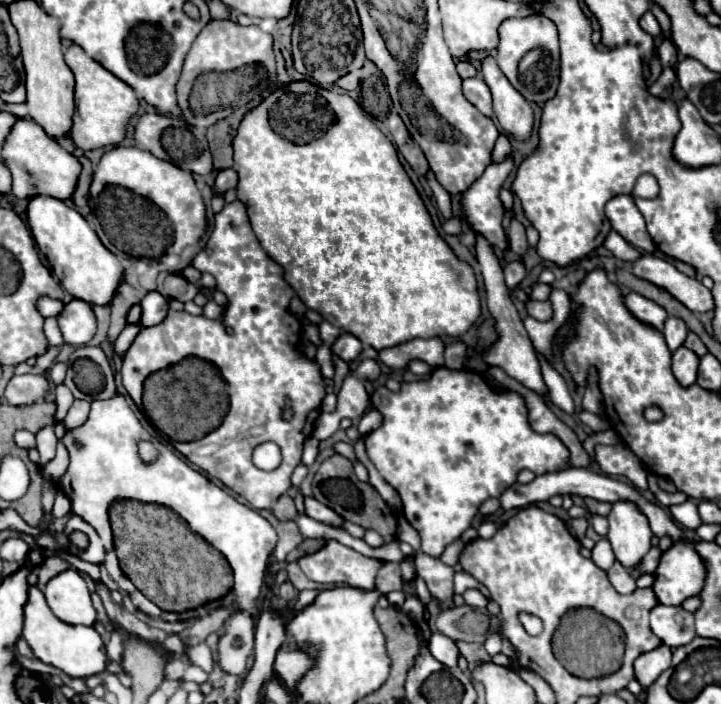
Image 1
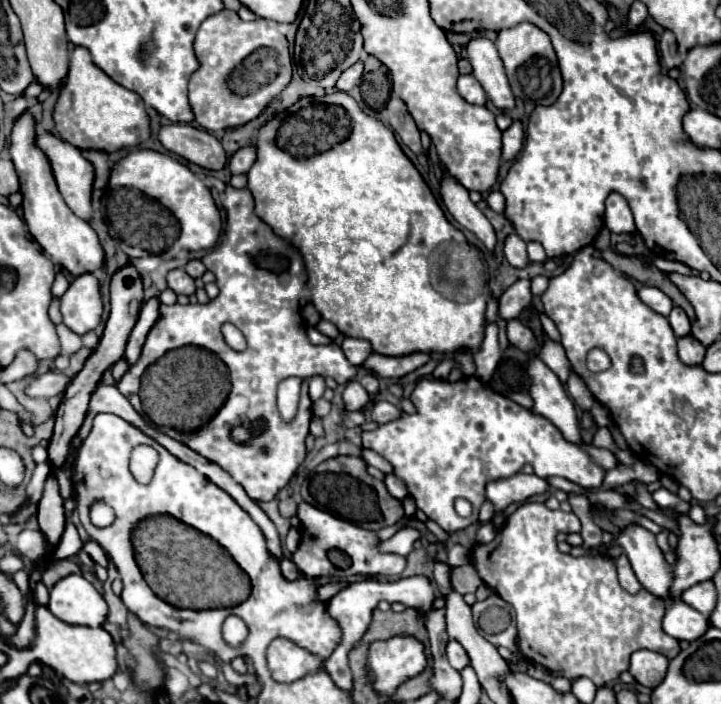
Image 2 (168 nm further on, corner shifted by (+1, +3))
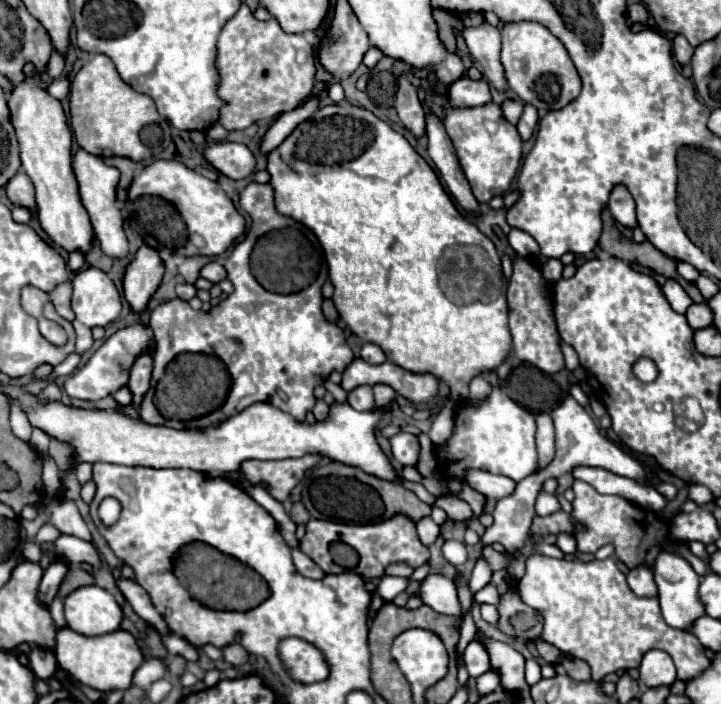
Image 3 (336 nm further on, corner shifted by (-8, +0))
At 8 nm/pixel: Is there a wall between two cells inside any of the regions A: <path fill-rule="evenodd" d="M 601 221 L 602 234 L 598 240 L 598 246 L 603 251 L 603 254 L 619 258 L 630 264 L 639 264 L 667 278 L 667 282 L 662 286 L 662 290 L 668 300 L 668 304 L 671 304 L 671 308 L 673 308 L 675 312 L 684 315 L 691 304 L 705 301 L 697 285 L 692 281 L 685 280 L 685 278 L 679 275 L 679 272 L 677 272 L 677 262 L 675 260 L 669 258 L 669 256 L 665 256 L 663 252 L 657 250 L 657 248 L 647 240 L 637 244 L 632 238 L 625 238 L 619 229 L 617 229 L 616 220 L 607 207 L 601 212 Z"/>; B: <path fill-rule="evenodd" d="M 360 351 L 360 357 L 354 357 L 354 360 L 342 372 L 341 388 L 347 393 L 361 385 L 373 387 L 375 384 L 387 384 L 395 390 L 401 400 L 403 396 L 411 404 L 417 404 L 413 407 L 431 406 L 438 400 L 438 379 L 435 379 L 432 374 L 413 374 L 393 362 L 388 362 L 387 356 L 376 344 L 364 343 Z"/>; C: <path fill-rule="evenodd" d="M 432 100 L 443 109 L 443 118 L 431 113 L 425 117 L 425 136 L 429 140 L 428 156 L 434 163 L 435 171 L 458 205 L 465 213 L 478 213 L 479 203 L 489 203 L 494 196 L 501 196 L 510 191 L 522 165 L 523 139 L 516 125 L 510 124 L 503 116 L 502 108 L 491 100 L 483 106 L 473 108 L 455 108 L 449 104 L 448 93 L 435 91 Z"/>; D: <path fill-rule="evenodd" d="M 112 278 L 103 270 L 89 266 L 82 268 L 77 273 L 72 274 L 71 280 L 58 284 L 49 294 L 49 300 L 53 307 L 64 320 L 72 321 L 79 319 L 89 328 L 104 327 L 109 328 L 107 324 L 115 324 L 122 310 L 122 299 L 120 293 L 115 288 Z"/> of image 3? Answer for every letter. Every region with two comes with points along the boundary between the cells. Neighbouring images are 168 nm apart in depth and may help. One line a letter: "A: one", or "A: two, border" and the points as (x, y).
A: two, border (667, 279), (674, 279), (693, 302)
B: two, border (359, 357), (373, 364), (386, 361)
C: two, border (442, 119), (441, 121), (452, 143), (460, 169), (470, 185), (472, 194), (480, 202)
D: two, border (71, 280), (71, 308), (76, 318)

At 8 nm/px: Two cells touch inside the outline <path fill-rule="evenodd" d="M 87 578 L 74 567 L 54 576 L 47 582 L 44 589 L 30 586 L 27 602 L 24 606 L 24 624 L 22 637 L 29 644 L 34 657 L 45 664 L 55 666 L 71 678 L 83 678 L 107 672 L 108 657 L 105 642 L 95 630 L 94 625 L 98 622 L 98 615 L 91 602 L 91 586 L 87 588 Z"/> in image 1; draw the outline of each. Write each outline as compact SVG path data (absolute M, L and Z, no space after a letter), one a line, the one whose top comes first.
M74 567L68 568L67 571L61 572L61 574L54 576L44 586L44 596L46 602L53 611L53 614L67 624L80 625L80 626L92 626L98 622L98 615L95 612L95 608L91 602L91 586L87 588L87 578L82 573L78 572Z
M30 586L24 606L22 637L29 644L34 657L45 664L55 666L71 678L83 678L107 672L108 657L105 642L92 626L80 626L61 622L46 602L44 591Z

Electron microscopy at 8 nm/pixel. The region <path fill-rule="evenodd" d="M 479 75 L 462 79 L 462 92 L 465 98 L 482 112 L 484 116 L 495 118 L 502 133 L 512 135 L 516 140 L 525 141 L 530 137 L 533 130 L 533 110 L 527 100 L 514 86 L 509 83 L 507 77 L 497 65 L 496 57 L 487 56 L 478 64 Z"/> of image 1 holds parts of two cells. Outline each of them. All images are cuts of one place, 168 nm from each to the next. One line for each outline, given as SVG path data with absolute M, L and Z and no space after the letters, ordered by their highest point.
M484 57L478 68L480 77L491 91L494 118L500 131L519 141L528 139L534 127L530 103L509 83L497 65L496 57Z
M478 75L462 79L462 92L465 98L467 98L479 112L482 112L484 116L494 118L491 91L487 87L487 84L484 84L483 77Z

